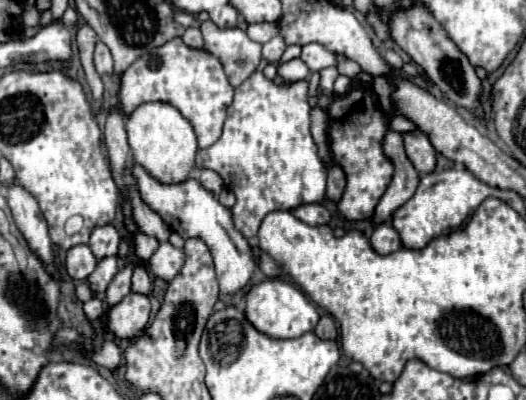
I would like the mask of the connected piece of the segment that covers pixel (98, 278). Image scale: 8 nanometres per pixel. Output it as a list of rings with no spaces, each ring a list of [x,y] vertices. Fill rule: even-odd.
[[[109,256],[109,258],[99,260],[95,272],[87,278],[93,294],[103,296],[105,290],[107,290],[107,286],[111,284],[111,280],[115,278],[117,272],[119,272],[119,270],[117,270],[117,256]]]

